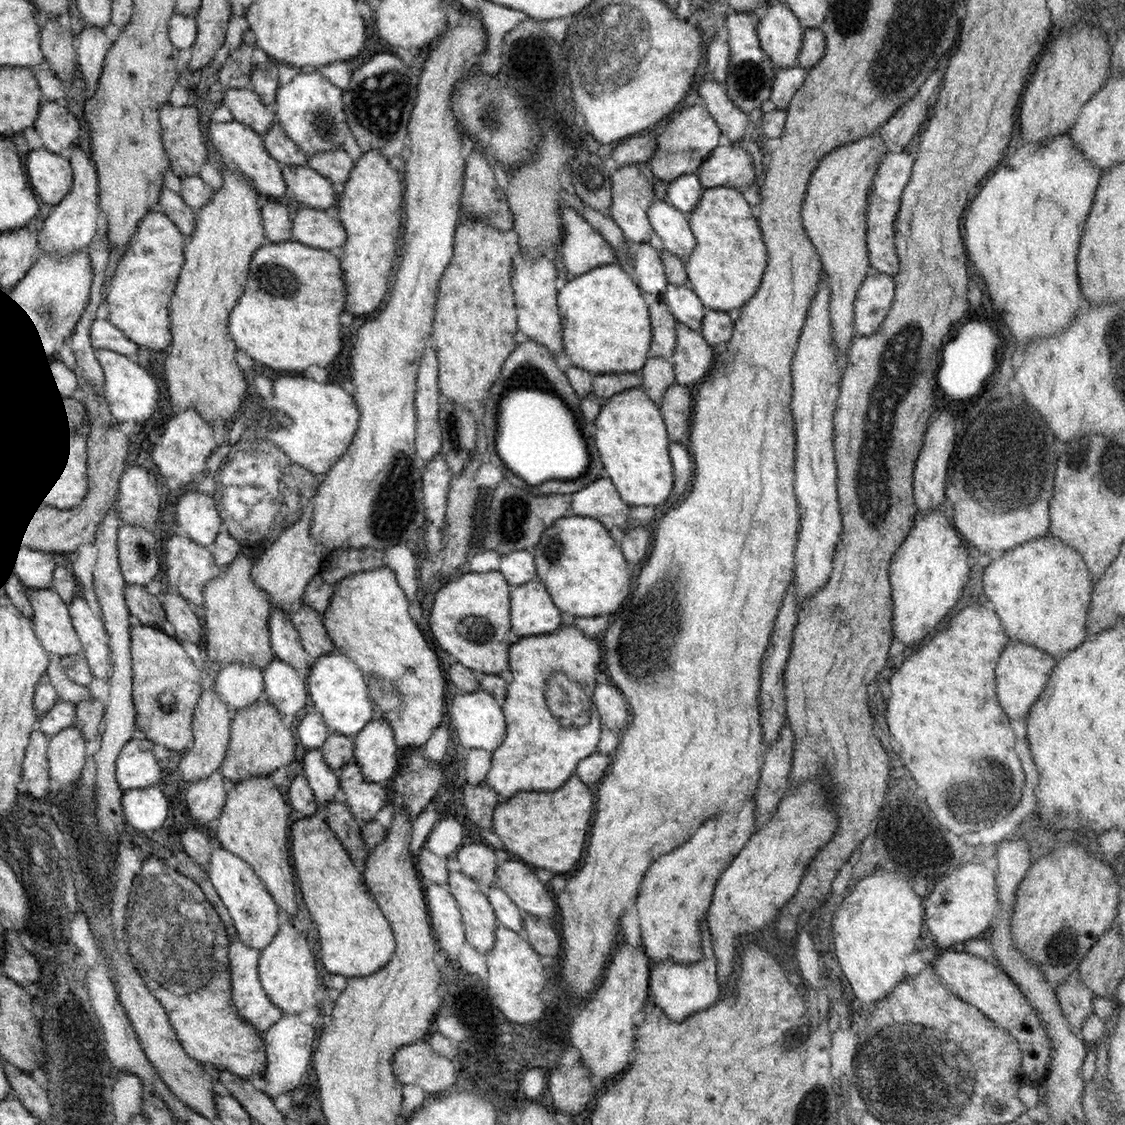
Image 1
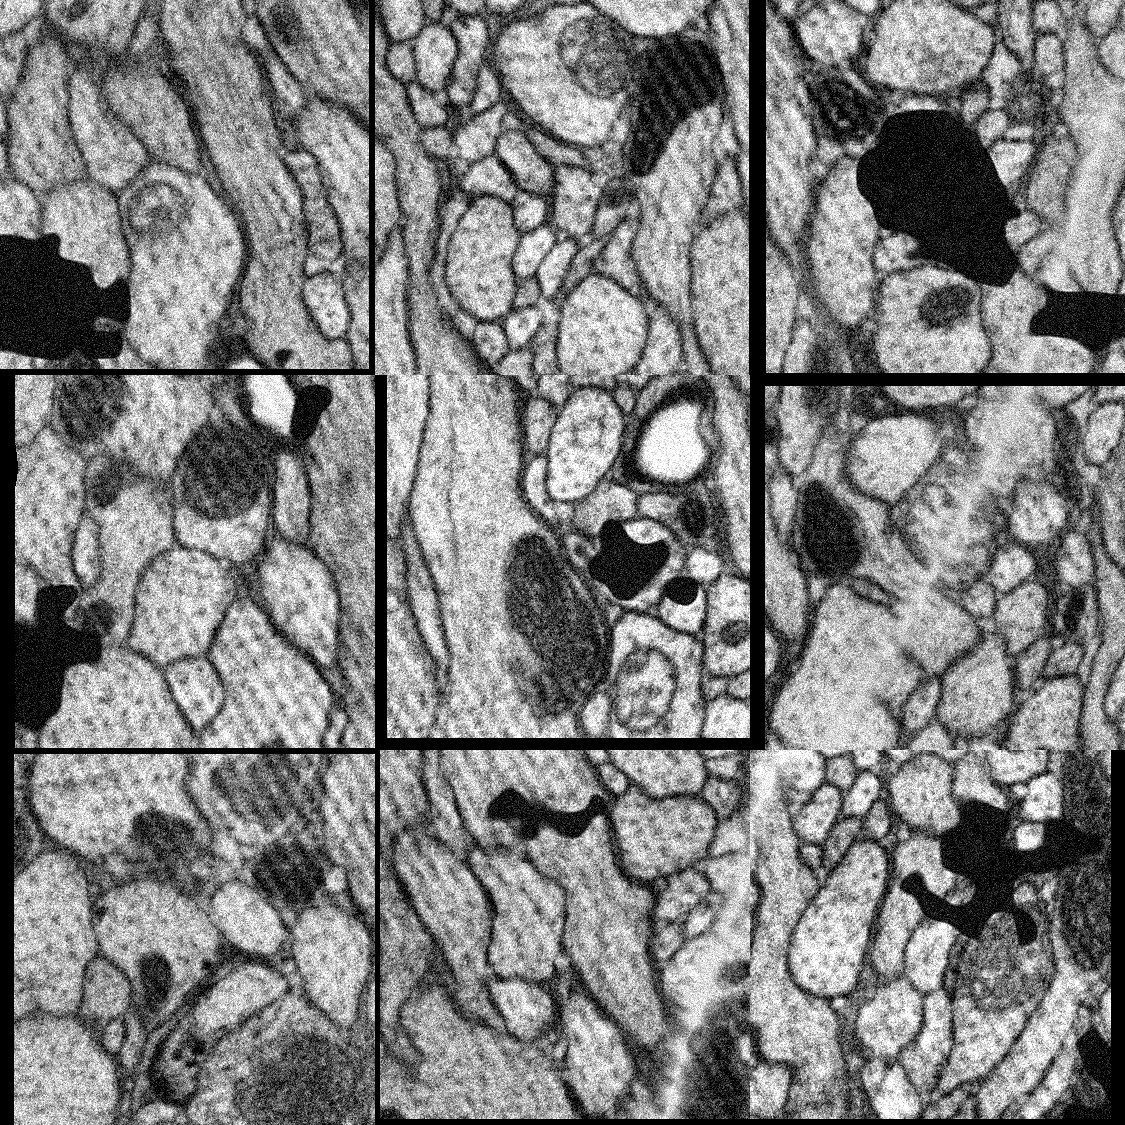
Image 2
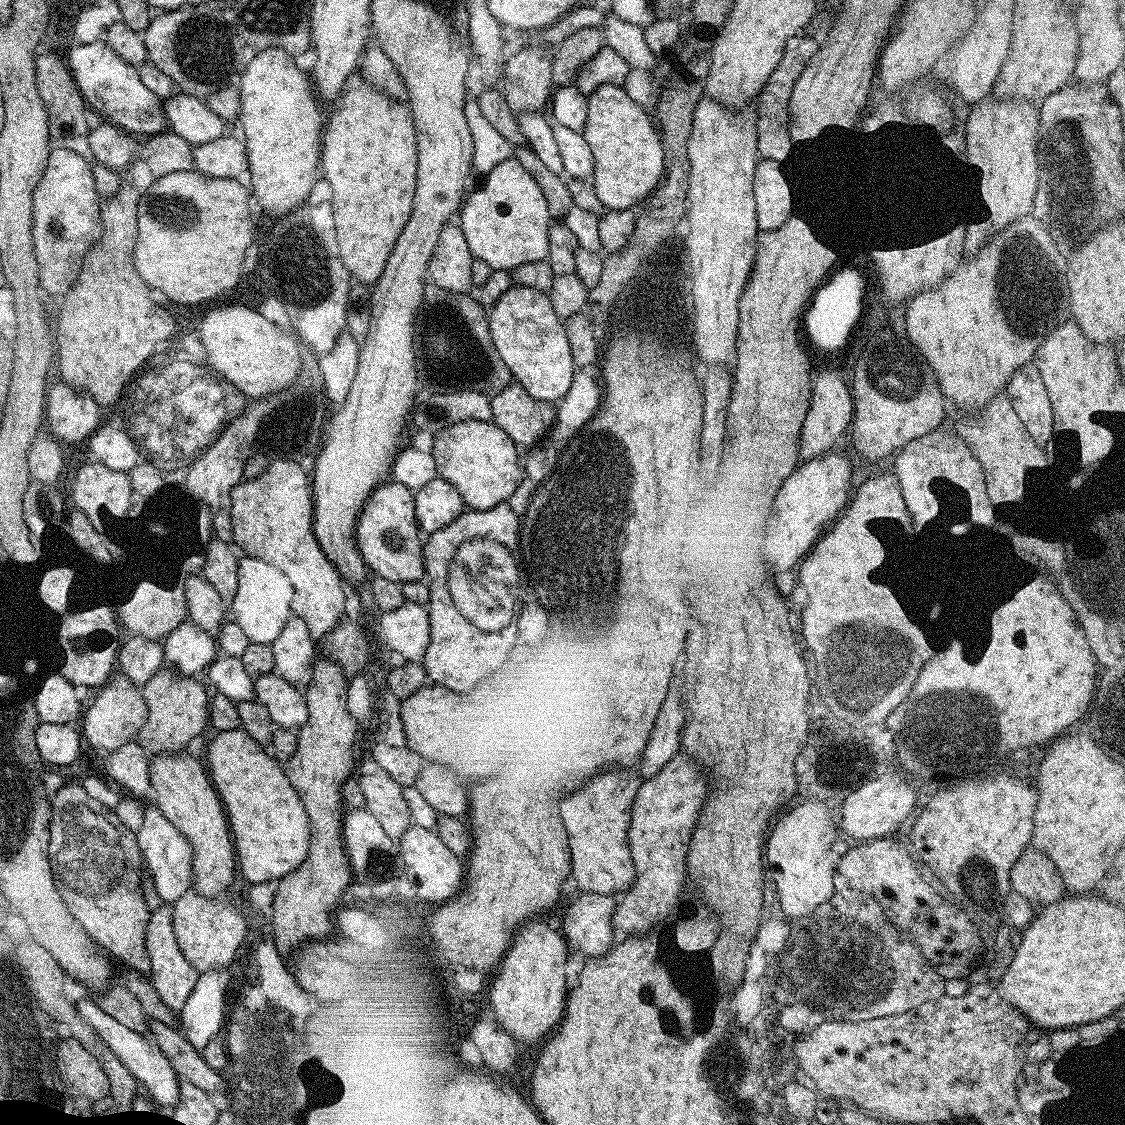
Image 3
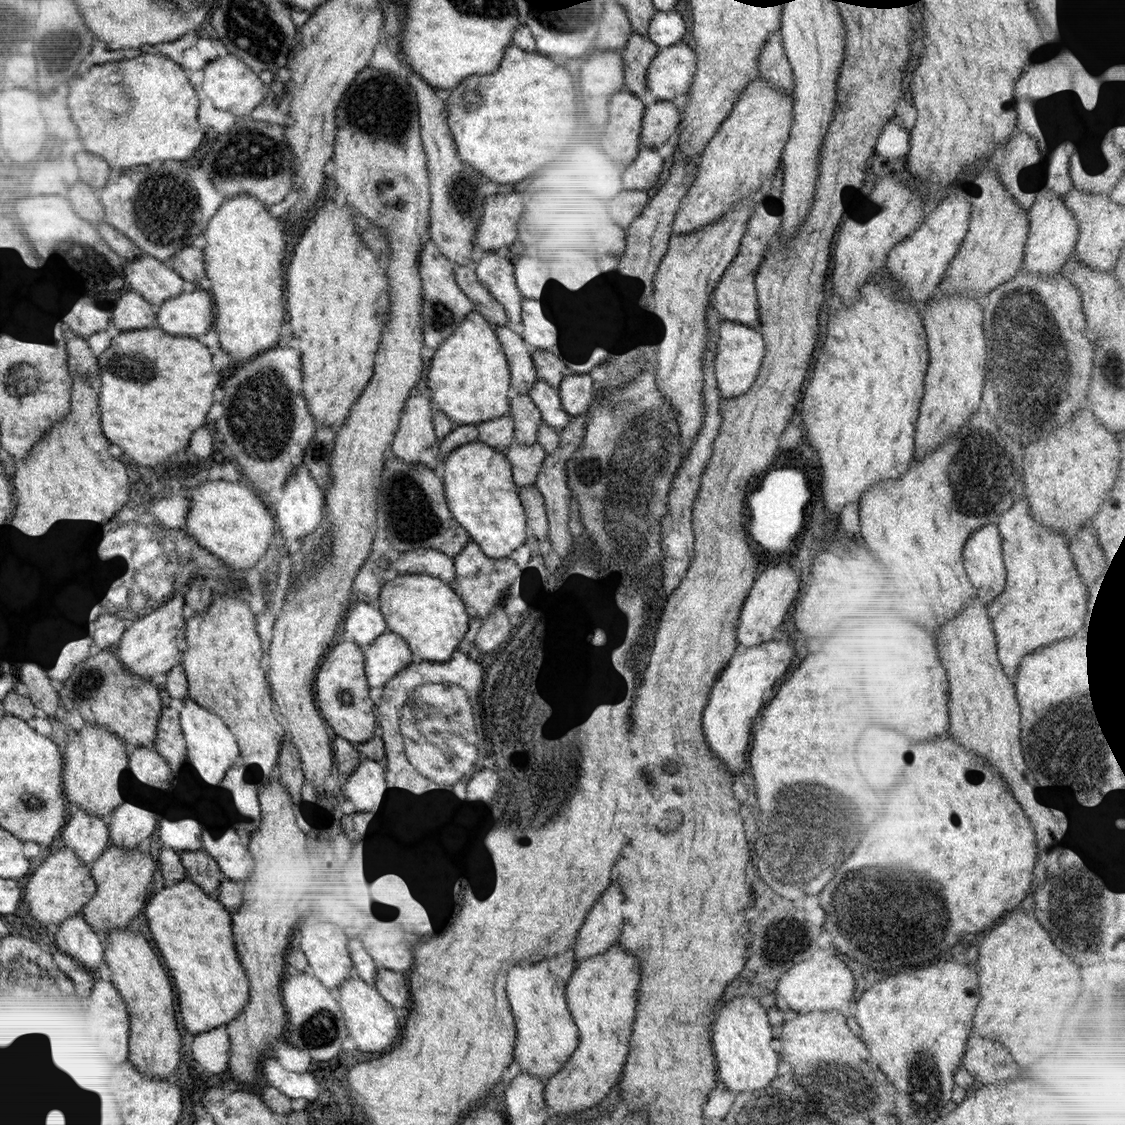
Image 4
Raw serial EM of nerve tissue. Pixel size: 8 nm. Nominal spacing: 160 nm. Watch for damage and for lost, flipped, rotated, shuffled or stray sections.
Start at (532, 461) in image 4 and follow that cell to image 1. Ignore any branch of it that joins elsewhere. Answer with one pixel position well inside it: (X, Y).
(658, 375)

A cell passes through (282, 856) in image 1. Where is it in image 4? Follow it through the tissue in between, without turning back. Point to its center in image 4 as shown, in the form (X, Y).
(155, 1048)

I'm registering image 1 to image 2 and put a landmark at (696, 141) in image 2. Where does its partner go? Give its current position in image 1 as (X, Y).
(516, 123)

